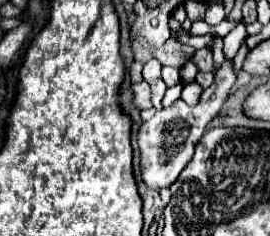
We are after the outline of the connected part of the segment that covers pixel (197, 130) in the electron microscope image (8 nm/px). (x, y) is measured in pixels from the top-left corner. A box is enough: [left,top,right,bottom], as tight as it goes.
[136,59,236,191]

